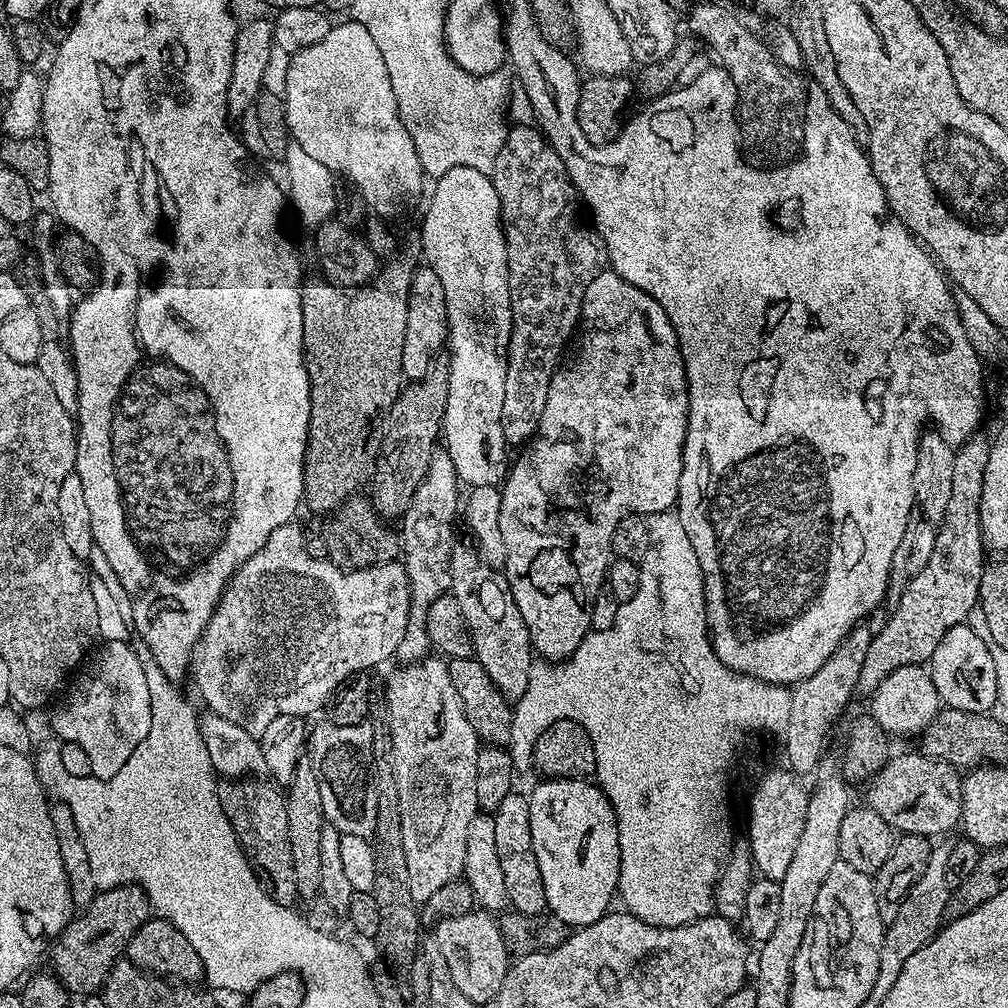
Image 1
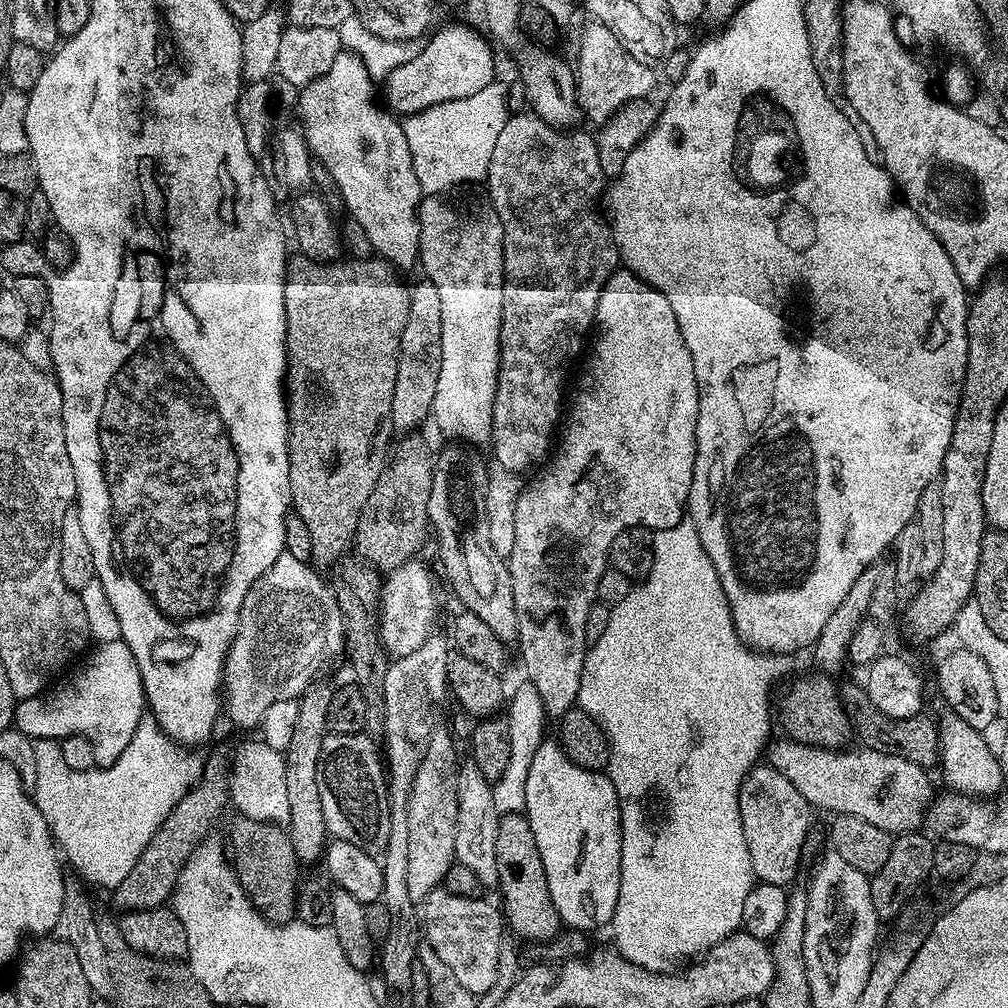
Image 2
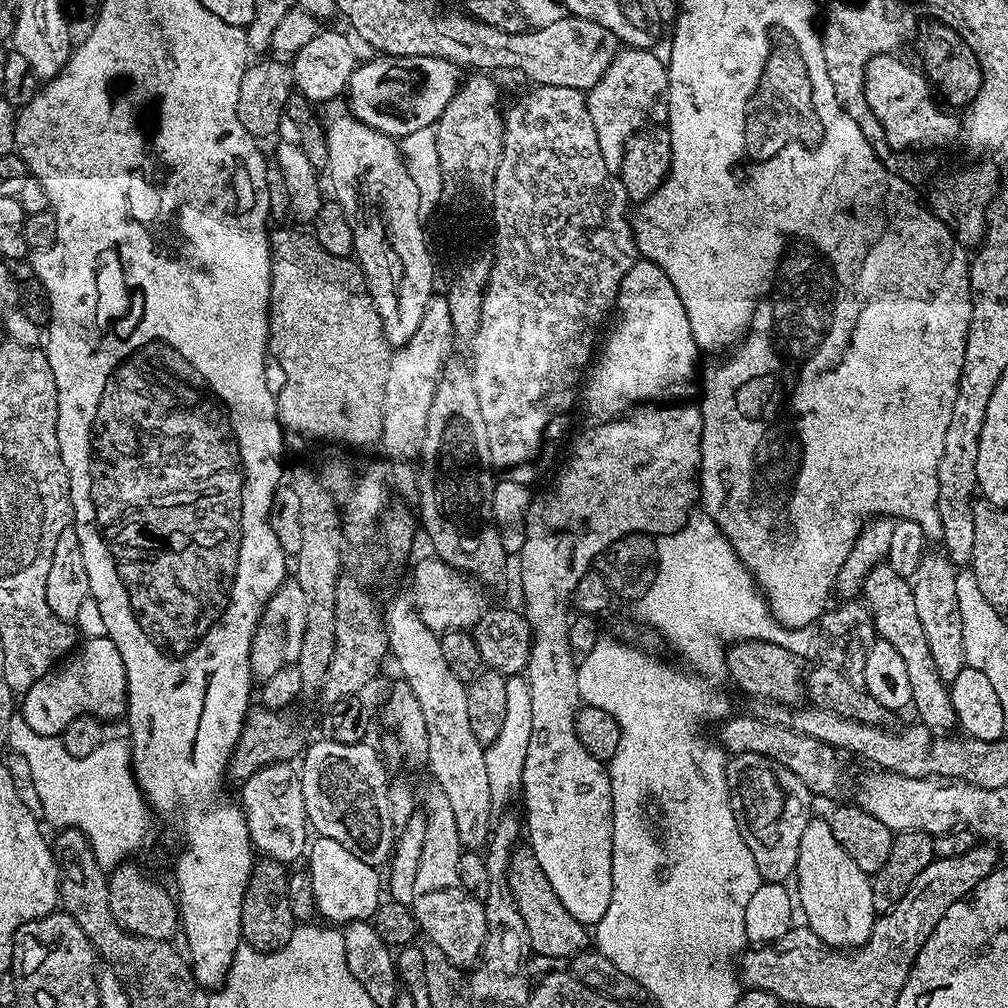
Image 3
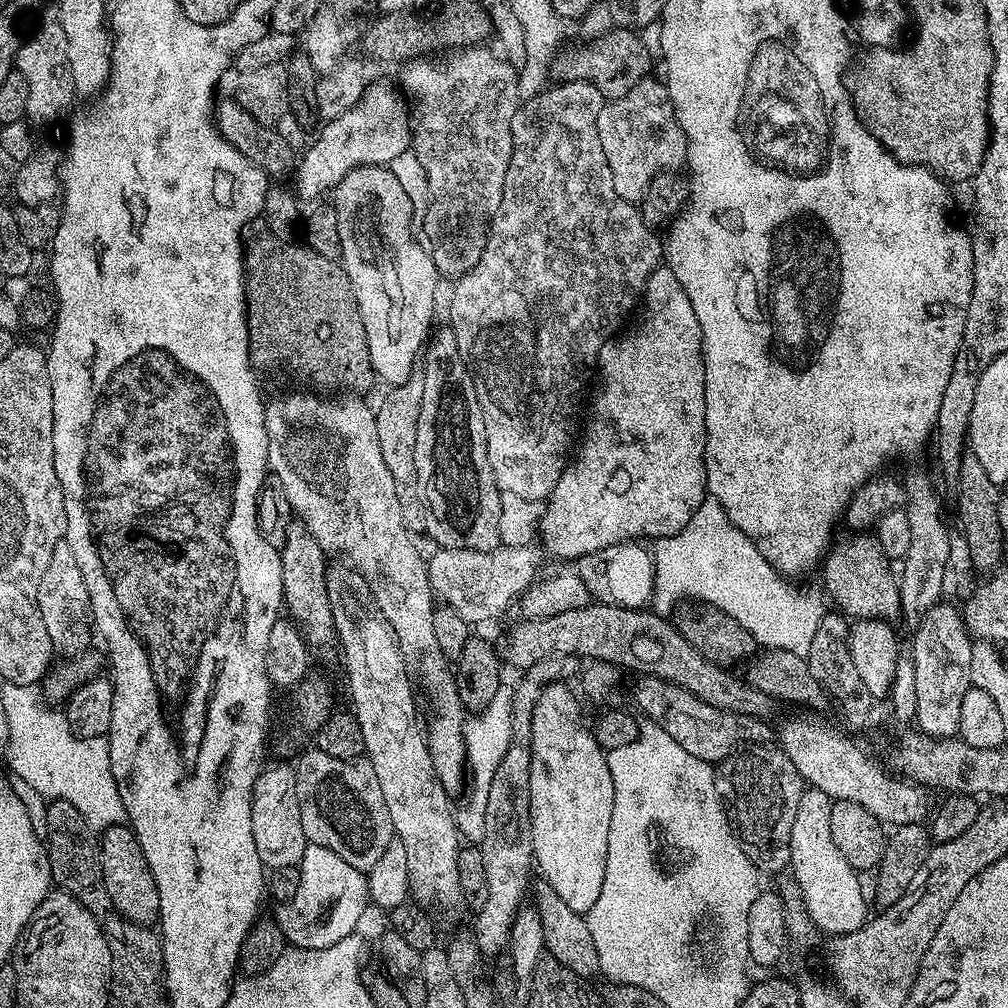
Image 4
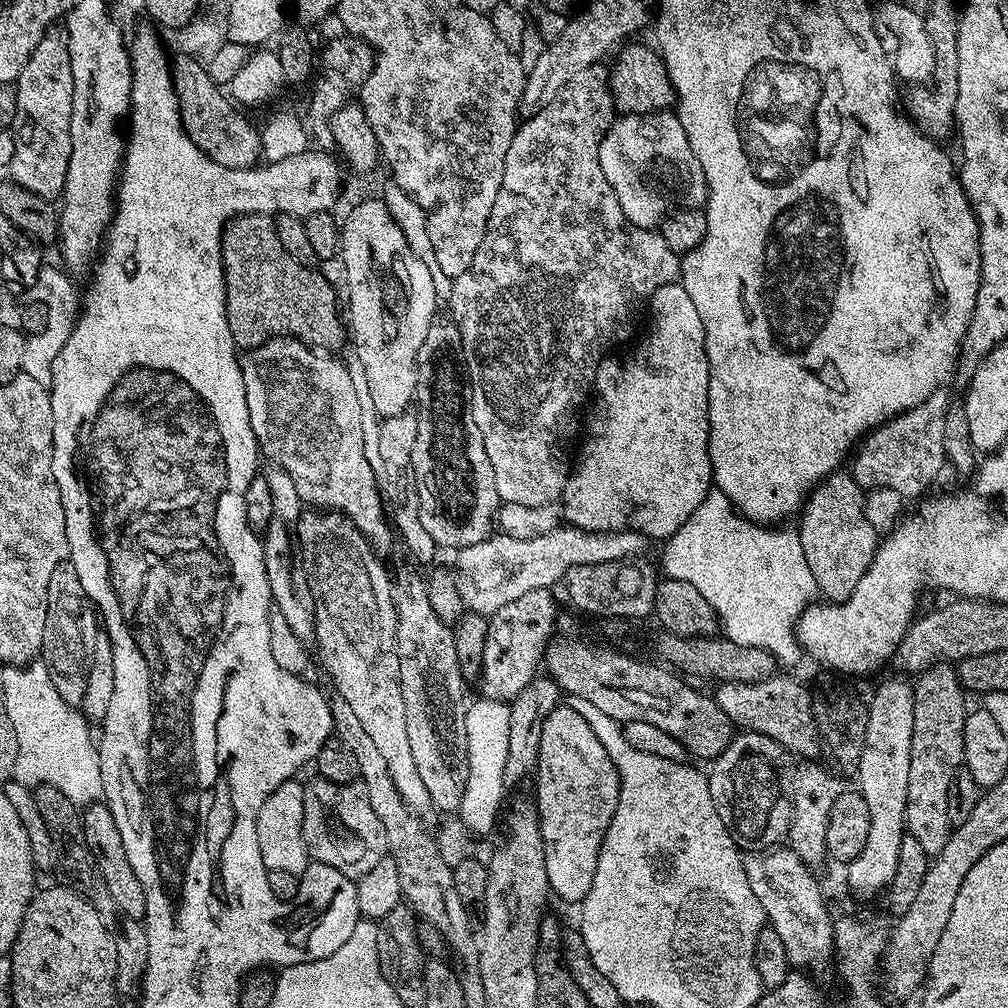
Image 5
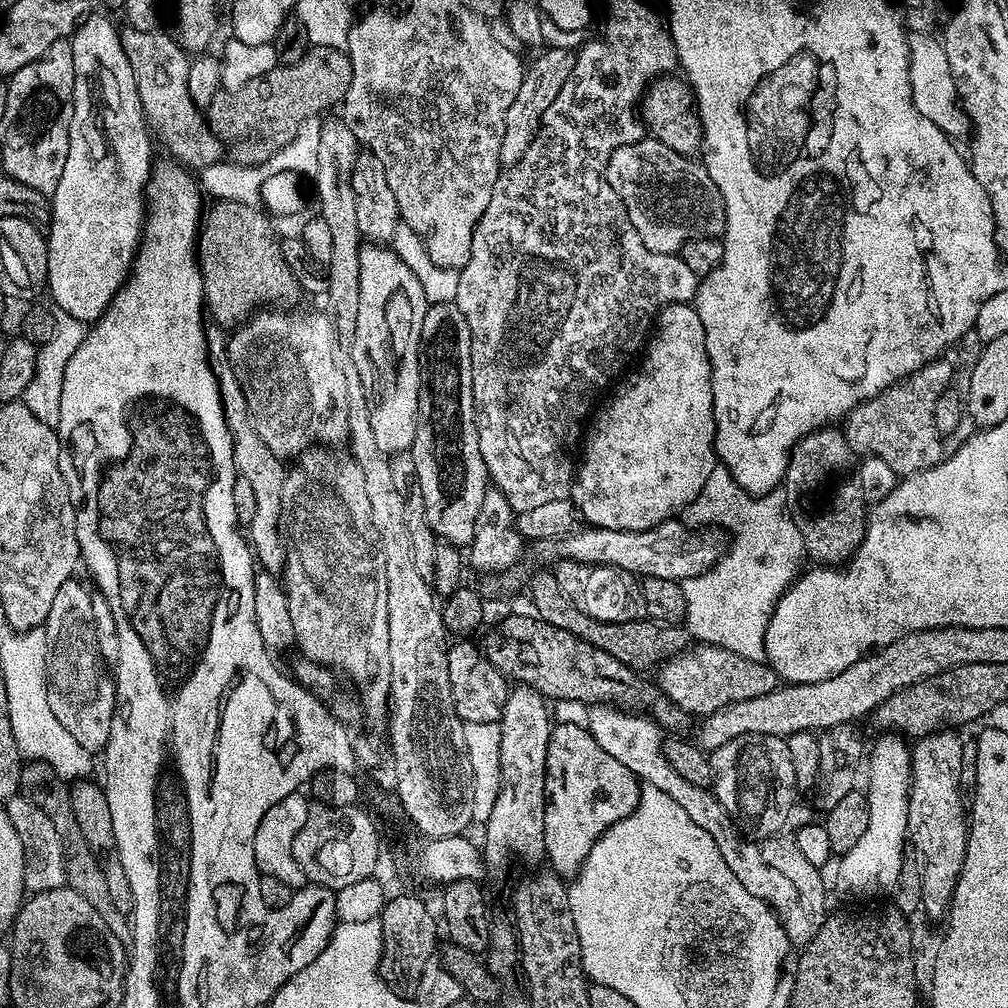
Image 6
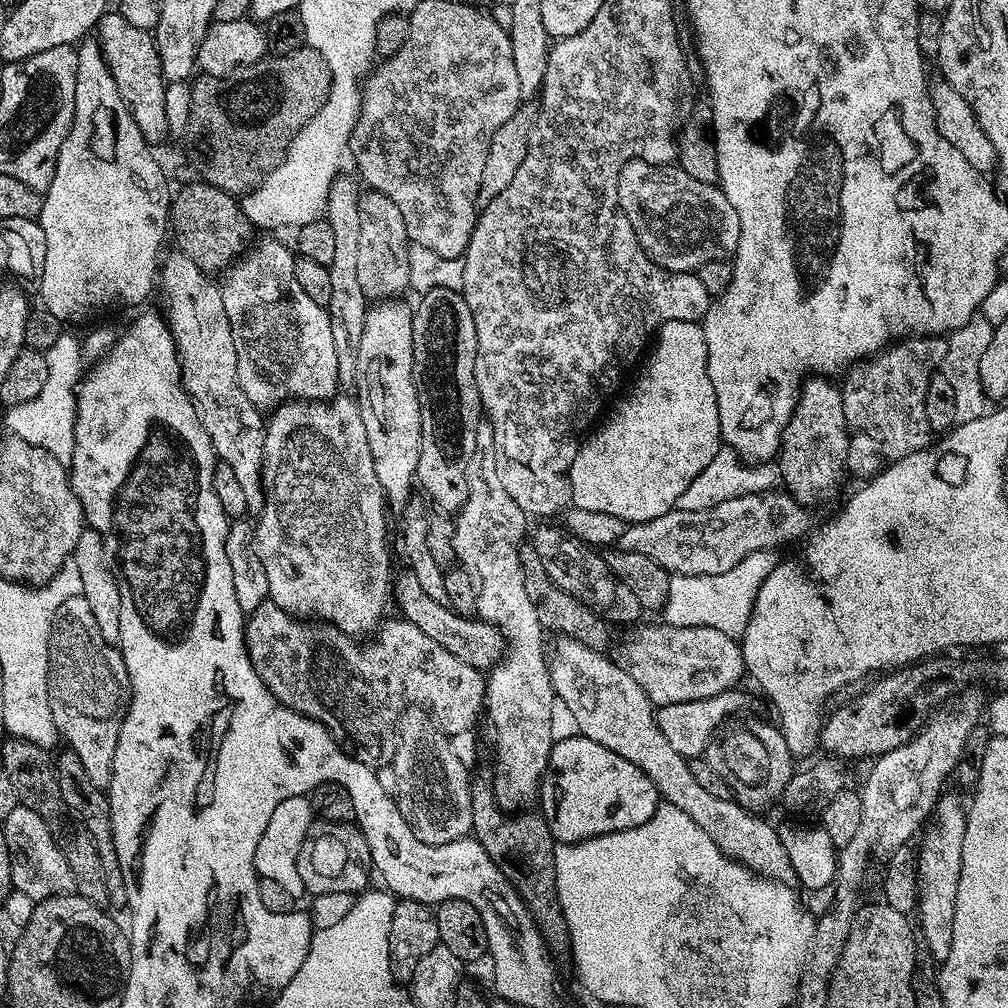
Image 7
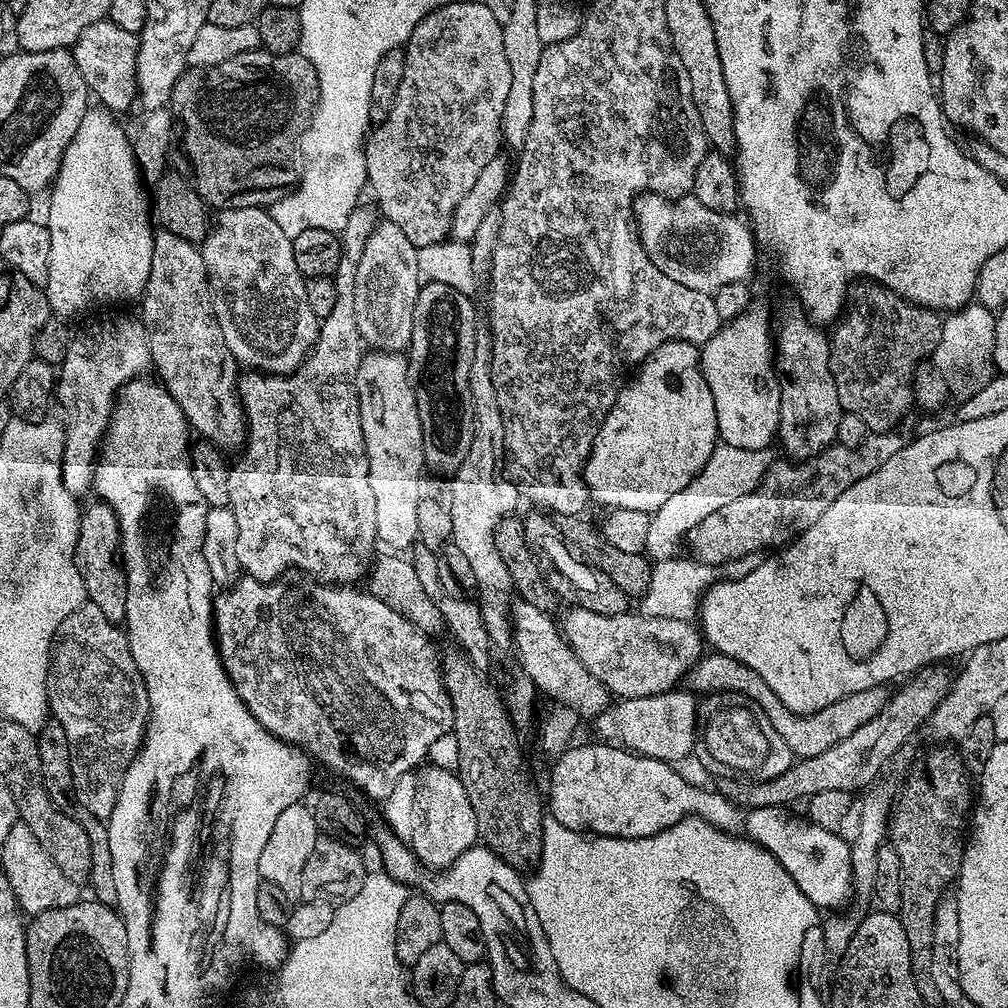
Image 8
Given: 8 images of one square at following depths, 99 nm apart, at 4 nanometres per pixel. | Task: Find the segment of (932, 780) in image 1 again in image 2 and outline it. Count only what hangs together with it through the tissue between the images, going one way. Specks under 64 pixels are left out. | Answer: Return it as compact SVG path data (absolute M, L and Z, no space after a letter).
M773 739L767 745L767 763L778 770L782 778L794 782L794 790L798 790L813 809L825 808L836 816L866 818L866 822L890 834L911 832L923 825L934 791L928 777L931 775L914 762L881 752L878 748L860 746L857 752L848 752L803 744L801 740L783 739Z

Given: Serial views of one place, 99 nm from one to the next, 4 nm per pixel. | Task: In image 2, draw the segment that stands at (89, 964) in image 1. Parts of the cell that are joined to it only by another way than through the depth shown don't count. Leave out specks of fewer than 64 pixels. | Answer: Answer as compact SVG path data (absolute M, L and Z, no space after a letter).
M226 751L207 753L204 761L204 774L197 780L194 787L179 800L174 806L174 810L170 810L170 814L158 826L158 830L150 838L150 842L142 850L142 854L138 854L138 858L132 863L130 874L126 878L122 878L122 882L118 882L118 886L111 889L110 896L114 903L124 912L141 912L144 909L159 908L169 903L170 897L176 887L176 882L180 878L180 871L184 869L184 864L192 851L195 850L200 841L209 835L208 827L215 822L220 816L220 811L225 807L229 807L228 785L230 783L230 756Z

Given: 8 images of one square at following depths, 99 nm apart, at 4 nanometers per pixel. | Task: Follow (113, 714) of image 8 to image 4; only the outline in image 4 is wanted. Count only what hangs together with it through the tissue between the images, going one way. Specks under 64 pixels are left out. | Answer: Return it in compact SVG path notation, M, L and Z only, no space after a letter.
M62 539L54 546L54 554L50 554L50 566L46 566L46 574L42 574L42 582L38 586L38 610L42 614L42 622L46 622L46 634L50 634L53 653L80 658L88 648L92 636L94 640L94 624L90 619L86 578L82 578L82 569L74 558L74 550L70 550L68 541Z

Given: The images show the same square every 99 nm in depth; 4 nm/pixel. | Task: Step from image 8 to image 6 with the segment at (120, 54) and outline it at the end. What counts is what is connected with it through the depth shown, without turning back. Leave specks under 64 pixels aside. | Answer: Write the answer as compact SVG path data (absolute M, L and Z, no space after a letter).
M125 27L120 33L122 50L126 50L126 58L130 58L130 66L134 70L145 123L153 135L158 140L160 138L175 161L189 169L199 170L223 159L223 144L213 134L201 107L190 96L189 55L169 31L161 30L144 31Z

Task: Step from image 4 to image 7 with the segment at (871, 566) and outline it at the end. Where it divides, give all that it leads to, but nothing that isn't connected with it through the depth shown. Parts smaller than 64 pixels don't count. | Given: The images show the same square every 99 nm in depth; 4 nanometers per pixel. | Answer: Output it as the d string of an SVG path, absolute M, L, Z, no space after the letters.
M817 375L805 379L790 422L786 422L786 430L780 439L778 463L783 487L800 498L834 491L840 475L845 475L848 467L846 454L850 429L842 410L844 394L832 383L831 379Z

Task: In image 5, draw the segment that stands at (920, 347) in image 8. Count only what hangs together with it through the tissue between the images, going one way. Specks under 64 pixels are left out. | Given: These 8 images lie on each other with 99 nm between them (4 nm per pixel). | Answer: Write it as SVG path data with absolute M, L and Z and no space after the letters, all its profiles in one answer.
M944 386L934 390L926 402L878 425L860 441L851 461L850 474L861 488L898 490L898 494L905 498L920 498L929 491L927 488L939 478L940 471L946 468L942 437L946 431L946 414L950 407L948 390Z

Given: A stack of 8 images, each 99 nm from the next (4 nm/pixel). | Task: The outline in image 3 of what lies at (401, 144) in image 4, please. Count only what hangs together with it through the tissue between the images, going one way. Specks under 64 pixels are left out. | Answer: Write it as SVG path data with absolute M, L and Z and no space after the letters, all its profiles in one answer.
M373 55L354 69L346 89L346 103L353 116L366 126L376 128L382 134L393 138L403 138L416 130L431 128L446 110L450 98L460 91L462 72L457 65L437 56L386 56Z

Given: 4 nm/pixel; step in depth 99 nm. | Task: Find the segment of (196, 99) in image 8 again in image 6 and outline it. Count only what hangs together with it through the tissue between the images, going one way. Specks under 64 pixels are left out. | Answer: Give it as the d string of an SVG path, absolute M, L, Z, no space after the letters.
M312 46L293 64L277 63L267 76L254 78L246 86L221 90L206 107L206 119L223 144L227 159L238 164L258 165L289 144L301 131L308 116L327 113L341 103L350 90L352 63L347 51L339 47Z

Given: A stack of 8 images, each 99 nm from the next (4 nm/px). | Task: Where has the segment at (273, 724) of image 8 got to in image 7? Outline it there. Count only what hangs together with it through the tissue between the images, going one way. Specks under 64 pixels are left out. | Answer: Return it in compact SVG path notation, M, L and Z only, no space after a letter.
M265 602L247 617L244 626L244 640L252 656L252 665L264 679L264 685L276 693L287 708L318 720L327 726L328 731L341 741L365 748L372 756L383 752L391 753L398 743L398 725L405 715L404 704L426 702L435 718L437 728L447 735L472 730L479 716L481 719L486 706L487 679L483 671L470 666L439 645L434 638L426 638L418 626L409 620L385 619L378 629L378 637L373 644L358 643L357 637L347 636L332 624L309 622L299 616L292 616L278 605Z

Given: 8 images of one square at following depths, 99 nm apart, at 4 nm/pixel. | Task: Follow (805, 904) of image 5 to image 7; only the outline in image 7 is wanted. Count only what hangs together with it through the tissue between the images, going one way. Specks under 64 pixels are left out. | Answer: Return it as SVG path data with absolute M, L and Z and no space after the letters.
M557 635L555 640L556 645L553 648L551 645L550 655L547 657L548 673L552 688L556 691L557 701L562 708L564 704L565 710L572 715L572 720L576 723L575 731L579 735L598 742L598 746L606 746L606 750L614 750L614 754L622 754L626 762L634 762L634 766L638 766L638 770L642 770L646 778L654 782L661 797L667 803L678 806L682 814L694 818L694 822L698 822L698 826L702 826L702 830L706 830L706 834L714 838L714 842L727 856L740 861L744 867L749 868L758 876L765 876L767 880L780 880L783 884L791 885L797 879L796 872L792 869L789 855L786 854L786 846L782 846L779 831L775 827L772 829L760 817L763 815L755 814L744 808L741 804L737 804L735 799L717 798L715 794L708 793L698 783L698 778L694 778L692 773L691 763L685 756L678 754L678 750L670 746L666 734L662 734L656 721L652 699L646 694L646 690L642 690L642 686L638 686L638 682L634 682L634 678L630 678L630 674L626 674L626 670L621 668L615 659L607 660L603 651L590 646L582 646L582 642L569 636Z

